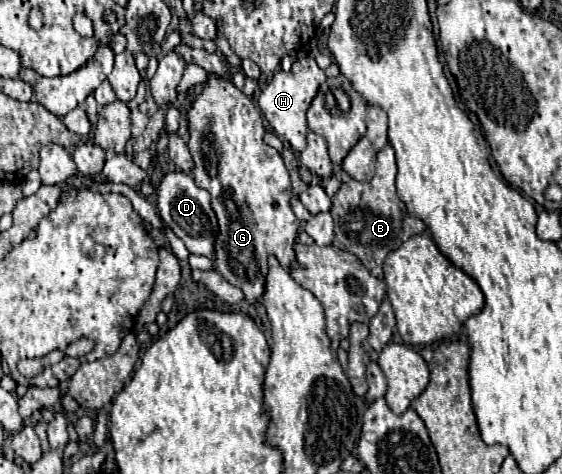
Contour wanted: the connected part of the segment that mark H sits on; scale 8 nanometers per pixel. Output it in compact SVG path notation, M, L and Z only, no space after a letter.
M304 53L302 59L298 59L290 71L276 71L272 81L266 85L266 89L260 93L258 105L268 119L270 127L276 131L276 135L290 145L294 151L302 151L306 147L306 109L310 107L320 83L326 81L324 71L316 65L314 57L310 53Z

